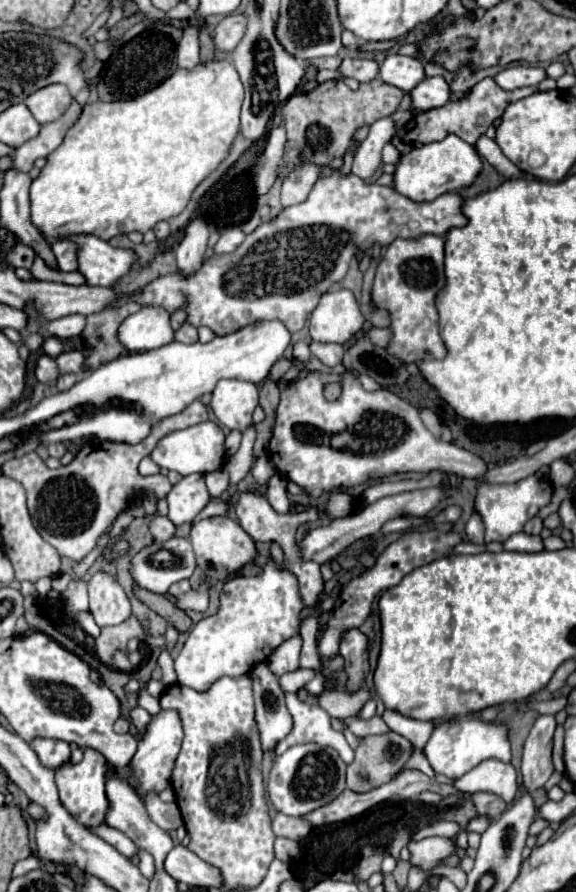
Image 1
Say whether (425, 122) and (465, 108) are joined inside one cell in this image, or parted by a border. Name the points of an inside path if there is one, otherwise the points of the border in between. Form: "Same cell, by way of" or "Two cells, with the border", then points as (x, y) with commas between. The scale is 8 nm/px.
Same cell, by way of (447, 121)

